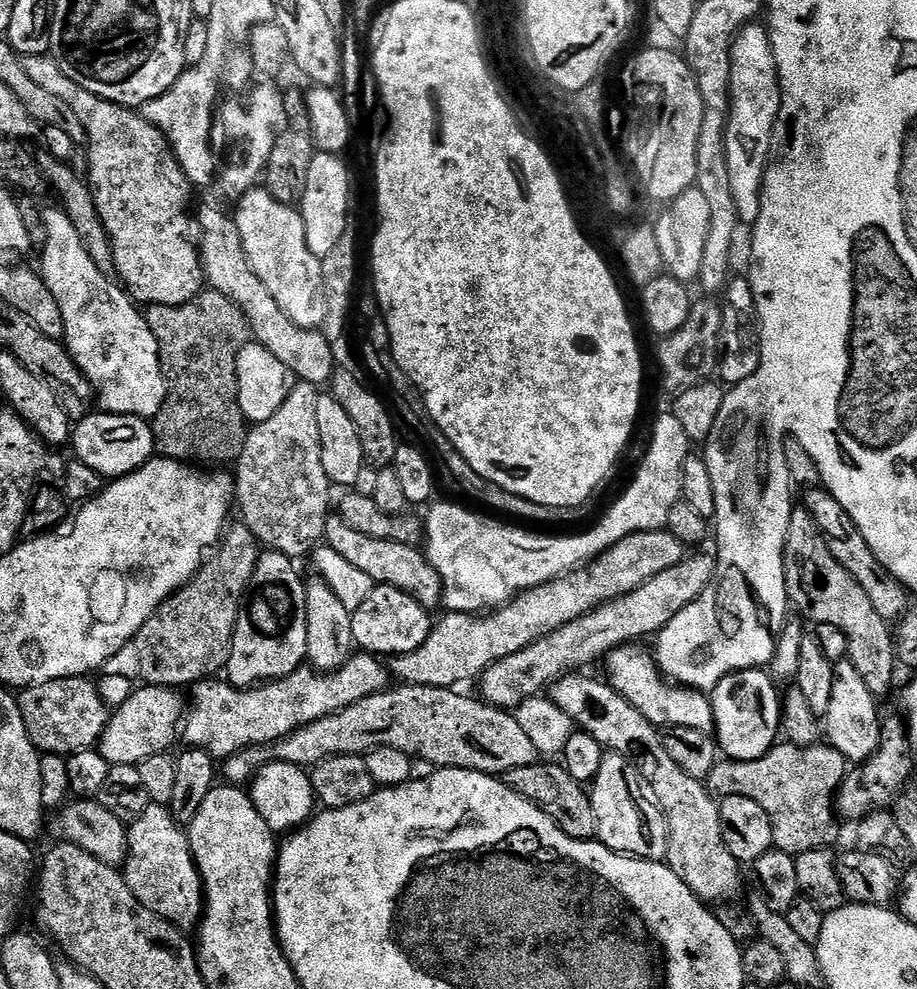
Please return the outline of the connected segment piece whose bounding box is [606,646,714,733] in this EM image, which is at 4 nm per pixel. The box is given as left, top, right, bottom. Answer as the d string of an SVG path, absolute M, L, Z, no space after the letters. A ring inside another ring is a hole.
M617 646L607 653L607 683L618 694L622 694L622 698L626 698L626 702L630 702L630 706L634 706L634 710L642 713L653 726L661 729L686 726L690 730L711 733L714 728L711 699L703 691L669 682L656 667L653 653L643 652L636 647L640 646Z

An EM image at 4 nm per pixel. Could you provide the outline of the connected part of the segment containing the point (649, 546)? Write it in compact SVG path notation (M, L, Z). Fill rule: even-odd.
M653 530L651 532L635 532L619 540L617 544L610 545L607 550L596 557L595 560L571 571L567 576L560 576L557 580L547 580L545 584L538 584L533 588L527 588L524 592L517 592L507 603L501 604L495 610L489 611L487 614L473 614L471 612L448 612L444 614L441 620L437 619L432 626L432 633L429 636L423 637L420 643L413 647L412 651L402 654L401 656L391 657L390 660L390 672L393 677L396 676L397 681L403 682L408 686L426 686L427 688L452 688L453 686L460 686L463 680L479 677L480 673L489 668L495 660L501 660L506 658L510 654L514 654L520 648L525 648L527 644L533 644L538 638L542 638L546 634L550 634L554 630L558 630L562 626L566 626L566 622L574 622L579 616L584 616L587 612L592 611L593 608L599 608L601 604L607 604L610 600L616 600L619 596L625 596L627 592L633 592L642 582L653 577L654 574L661 573L662 570L666 570L670 566L674 566L678 561L683 560L686 555L686 545L682 543L678 538L674 538L674 534L670 534L666 530Z

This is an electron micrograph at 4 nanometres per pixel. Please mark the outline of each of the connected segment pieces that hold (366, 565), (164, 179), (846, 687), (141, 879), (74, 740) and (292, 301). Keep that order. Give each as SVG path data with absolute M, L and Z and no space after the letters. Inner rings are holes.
M339 514L329 515L324 526L323 543L333 548L355 569L368 574L376 584L389 584L410 594L424 608L435 609L442 592L440 576L431 566L419 547L410 544L395 544L393 540L375 540L366 534L358 534Z
M51 55L20 56L20 66L26 74L26 78L30 78L30 82L42 86L42 90L46 90L46 94L54 94L54 98L58 98L58 102L65 104L74 114L74 118L78 118L78 122L82 124L86 149L88 148L88 176L86 175L86 183L92 193L92 201L98 210L102 226L108 235L108 241L112 244L112 263L115 275L120 275L121 281L119 280L119 283L123 285L128 295L140 306L151 306L153 304L158 306L182 306L200 295L202 291L202 269L198 250L193 243L190 245L184 241L184 186L186 187L186 177L184 172L172 160L170 162L164 157L166 142L160 133L160 129L149 124L143 116L137 114L133 109L123 107L109 100L100 100L94 94L90 94L90 90L82 90L82 86L78 86L78 82L66 78L63 67Z
M846 658L835 661L834 667L830 672L830 687L827 689L827 696L828 709L824 712L824 724L822 720L823 735L824 732L828 735L826 737L827 743L834 750L838 750L838 754L844 756L845 761L861 762L867 759L878 743L882 716L880 712L876 713L876 704L878 704L877 697L873 696L870 689L866 686L862 674L858 674L858 670L854 670L854 666Z
M149 803L148 809L128 828L128 855L124 857L122 875L130 894L146 910L170 922L188 934L199 925L204 914L204 885L192 857L188 833L163 804Z
M82 676L33 684L19 693L18 703L22 722L26 722L26 730L36 749L44 754L62 757L87 748L96 748L110 715L109 707L99 697L97 685Z
M264 186L252 187L235 204L235 235L248 269L278 306L284 304L284 308L288 308L285 316L290 322L300 320L299 328L319 329L326 320L326 305L321 299L322 260L306 246L304 219L299 211L291 203L277 200Z

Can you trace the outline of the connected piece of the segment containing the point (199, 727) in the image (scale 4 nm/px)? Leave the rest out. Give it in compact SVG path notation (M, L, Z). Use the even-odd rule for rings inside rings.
M353 654L340 668L332 672L317 672L308 666L301 666L281 680L269 680L250 688L236 688L220 678L205 678L191 685L192 701L187 701L182 716L182 740L190 748L200 748L209 752L213 758L232 756L243 748L258 748L262 744L272 744L296 728L314 722L323 716L334 714L362 698L383 692L389 687L390 672L387 667L372 654Z

